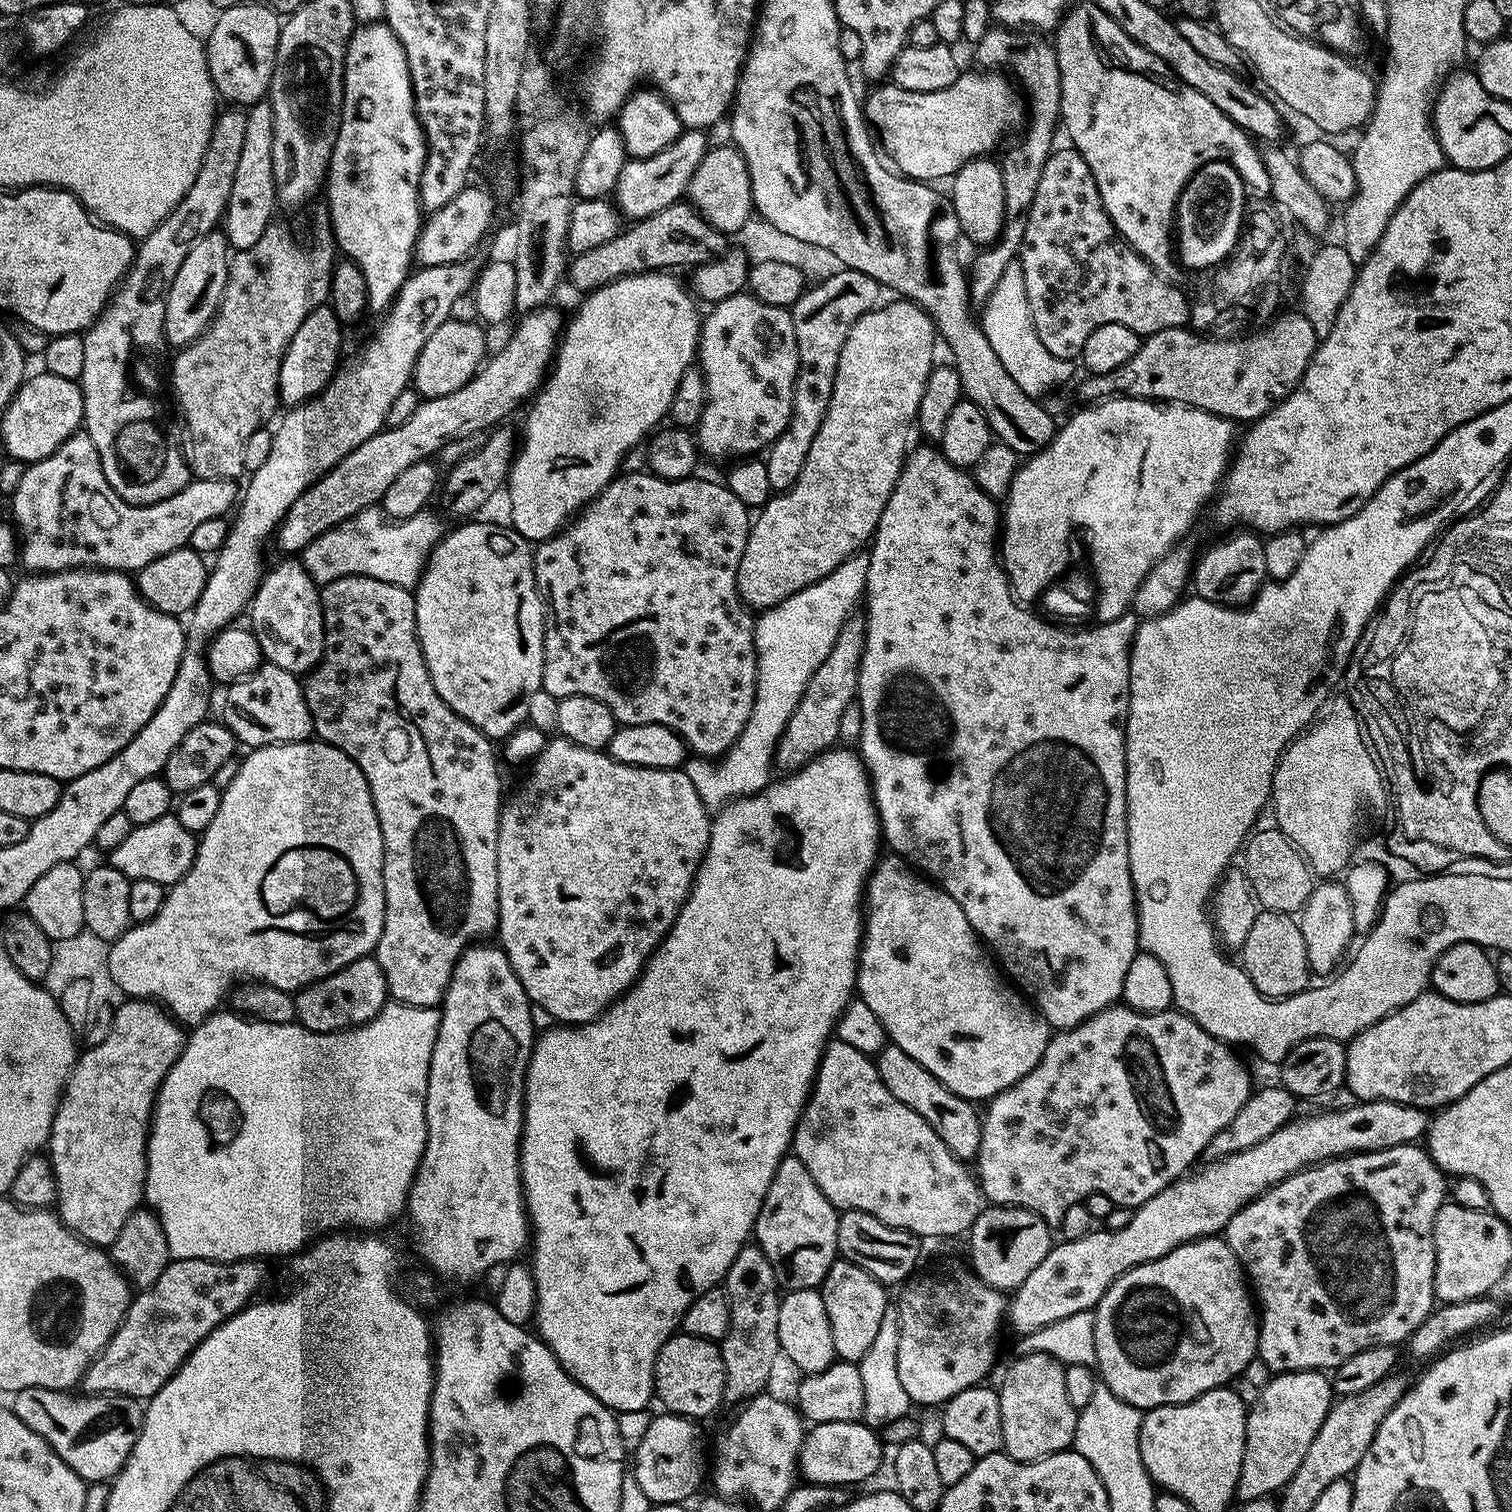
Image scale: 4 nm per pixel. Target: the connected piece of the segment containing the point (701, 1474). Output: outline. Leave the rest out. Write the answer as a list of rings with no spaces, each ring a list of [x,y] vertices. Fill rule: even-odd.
[[[662,1412],[662,1415],[647,1424],[636,1448],[632,1475],[637,1480],[642,1492],[646,1494],[646,1498],[650,1500],[651,1505],[685,1503],[699,1488],[703,1478],[705,1481],[708,1472],[708,1453],[706,1454],[704,1448],[704,1436],[695,1424],[697,1423],[689,1417],[669,1412]]]

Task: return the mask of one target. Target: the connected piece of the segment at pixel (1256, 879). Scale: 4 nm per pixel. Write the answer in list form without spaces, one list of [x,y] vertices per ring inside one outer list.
[[[1266,826],[1257,837],[1251,837],[1244,848],[1244,873],[1256,902],[1265,910],[1299,913],[1313,892],[1311,867],[1303,860],[1295,844],[1286,840],[1277,829]]]

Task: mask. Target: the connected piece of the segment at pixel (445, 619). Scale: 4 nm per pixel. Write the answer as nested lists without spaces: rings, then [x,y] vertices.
[[[464,522],[461,528],[456,528],[453,532],[445,531],[440,537],[440,541],[437,542],[436,547],[433,548],[432,553],[428,555],[428,562],[424,565],[423,572],[420,573],[420,583],[416,585],[414,589],[414,595],[416,598],[416,629],[418,630],[418,642],[422,646],[422,654],[424,655],[424,661],[426,662],[426,670],[430,674],[430,682],[434,682],[434,690],[438,690],[438,694],[442,698],[442,702],[446,702],[446,706],[450,706],[450,710],[454,710],[465,720],[470,722],[478,731],[488,737],[493,742],[503,742],[521,727],[525,723],[524,720],[528,716],[528,699],[531,698],[535,692],[541,691],[540,683],[542,682],[542,670],[544,669],[544,614],[546,611],[545,601],[540,595],[540,589],[536,586],[536,579],[532,573],[532,553],[534,551],[533,545],[522,534],[518,534],[516,529],[511,526],[505,526],[503,528],[500,524],[468,524],[472,522]]]

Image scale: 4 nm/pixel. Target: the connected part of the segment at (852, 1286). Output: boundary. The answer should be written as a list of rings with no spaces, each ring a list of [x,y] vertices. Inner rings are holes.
[[[838,1258],[818,1289],[833,1334],[835,1355],[845,1364],[859,1364],[882,1327],[882,1314],[890,1307],[889,1289],[849,1260]]]

